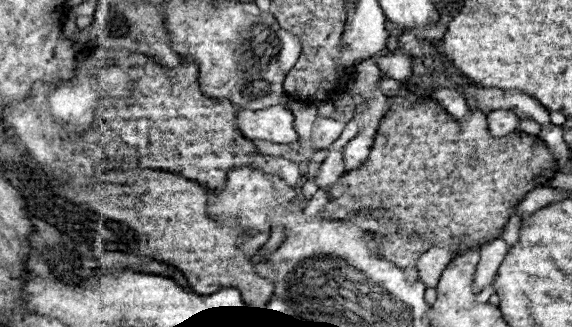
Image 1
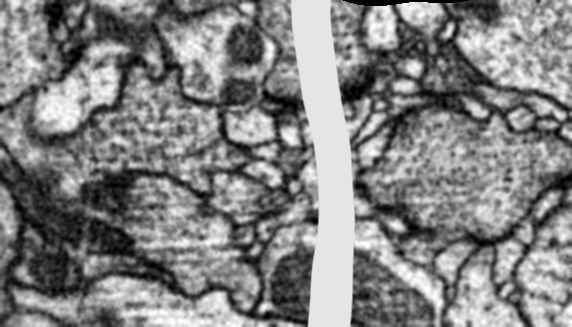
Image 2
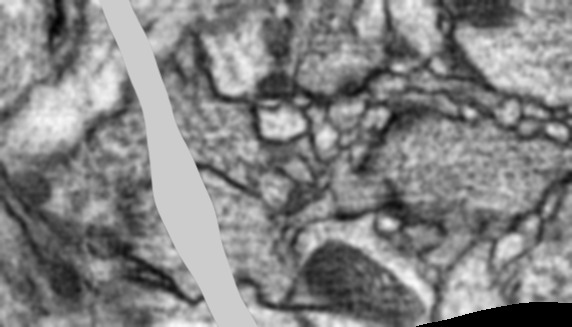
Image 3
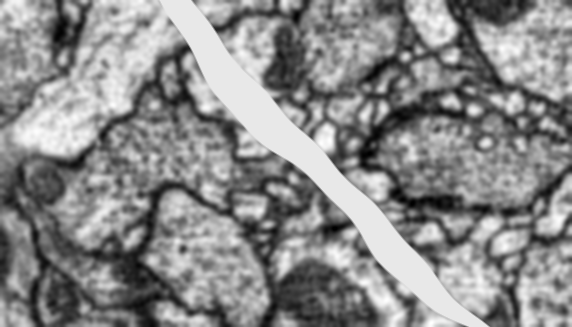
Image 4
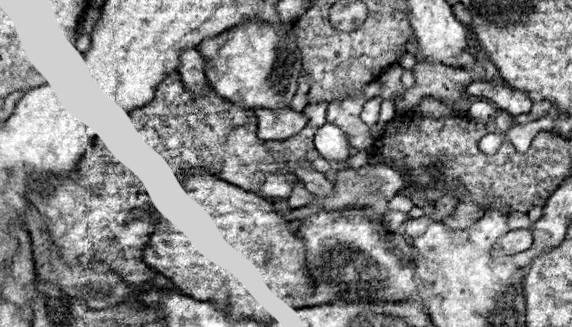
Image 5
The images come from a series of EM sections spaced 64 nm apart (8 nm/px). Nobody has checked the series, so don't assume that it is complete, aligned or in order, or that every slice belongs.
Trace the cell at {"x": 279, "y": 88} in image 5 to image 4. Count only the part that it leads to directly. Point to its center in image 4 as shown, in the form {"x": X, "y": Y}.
{"x": 258, "y": 55}

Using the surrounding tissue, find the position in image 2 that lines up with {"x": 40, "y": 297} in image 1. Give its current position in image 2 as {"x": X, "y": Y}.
{"x": 19, "y": 298}

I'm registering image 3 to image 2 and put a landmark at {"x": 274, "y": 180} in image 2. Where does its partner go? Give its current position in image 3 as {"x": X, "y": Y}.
{"x": 302, "y": 175}

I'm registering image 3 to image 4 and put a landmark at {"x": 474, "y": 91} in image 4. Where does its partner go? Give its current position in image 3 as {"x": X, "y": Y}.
{"x": 470, "y": 99}

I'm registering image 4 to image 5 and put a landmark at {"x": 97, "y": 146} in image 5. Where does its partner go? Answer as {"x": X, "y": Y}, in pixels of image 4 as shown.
{"x": 106, "y": 141}

